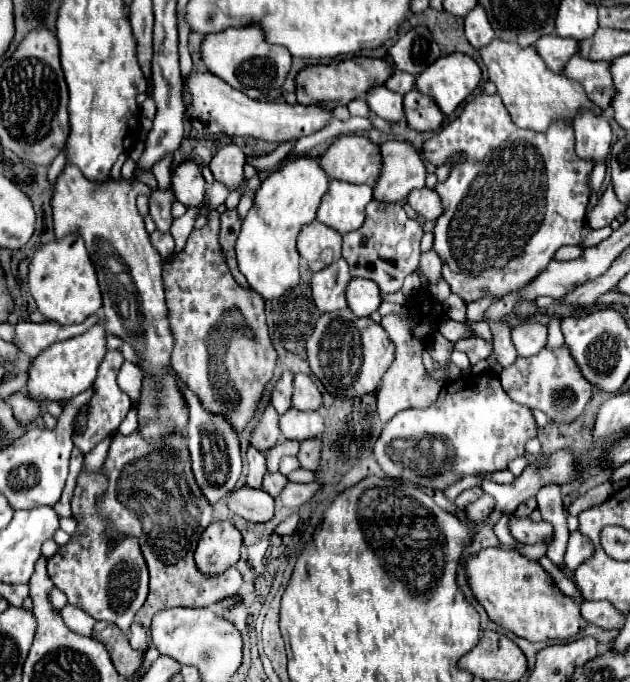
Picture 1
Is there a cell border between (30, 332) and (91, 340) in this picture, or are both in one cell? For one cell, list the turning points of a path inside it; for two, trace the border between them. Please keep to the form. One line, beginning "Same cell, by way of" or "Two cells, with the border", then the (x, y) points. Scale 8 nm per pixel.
Two cells, with the border (33, 360), (38, 358), (40, 353), (49, 349), (49, 346), (72, 337), (77, 337), (88, 331), (90, 327), (97, 323), (97, 314)

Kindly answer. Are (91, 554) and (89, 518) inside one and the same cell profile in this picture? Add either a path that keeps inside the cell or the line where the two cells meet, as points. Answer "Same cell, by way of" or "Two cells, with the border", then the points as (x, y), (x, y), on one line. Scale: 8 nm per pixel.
Same cell, by way of (95, 551)

